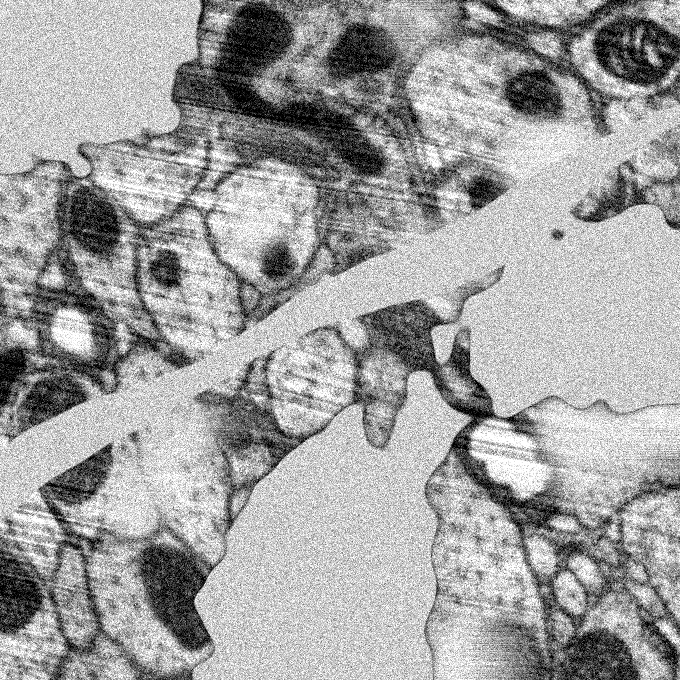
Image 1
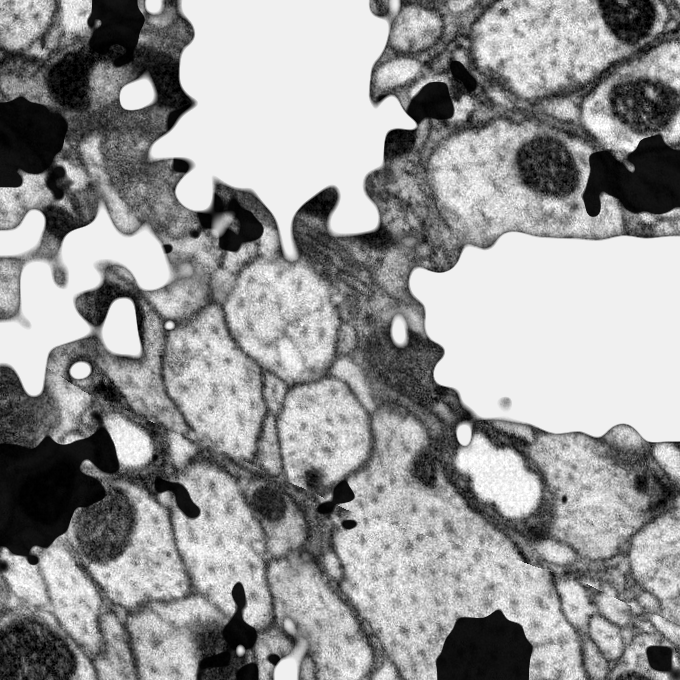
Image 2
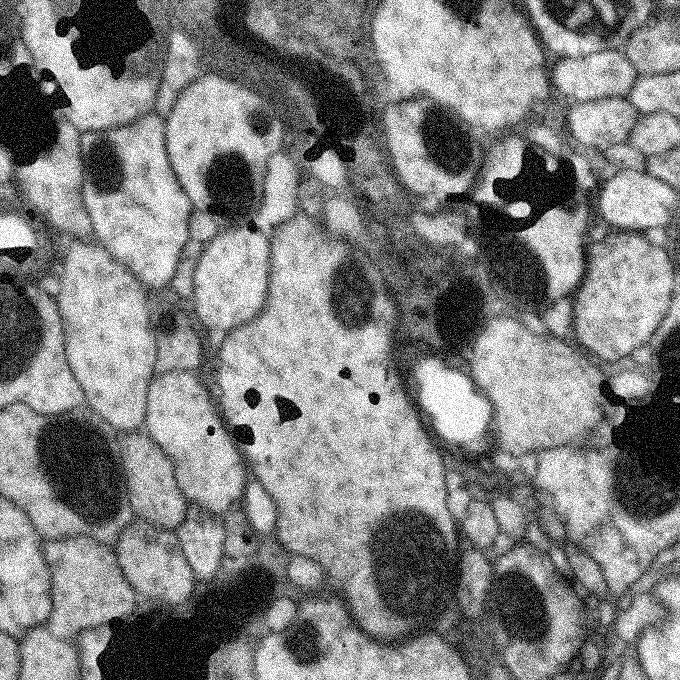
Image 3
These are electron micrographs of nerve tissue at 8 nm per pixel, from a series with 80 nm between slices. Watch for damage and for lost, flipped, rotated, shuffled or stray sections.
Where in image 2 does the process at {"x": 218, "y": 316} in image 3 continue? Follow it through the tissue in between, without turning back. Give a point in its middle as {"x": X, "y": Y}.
{"x": 324, "y": 434}

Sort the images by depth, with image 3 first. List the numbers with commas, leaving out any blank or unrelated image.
3, 1, 2

